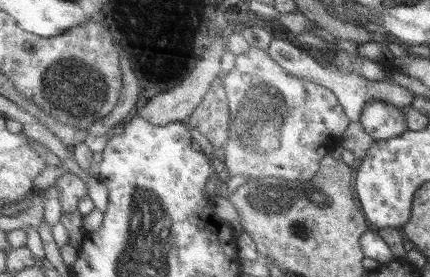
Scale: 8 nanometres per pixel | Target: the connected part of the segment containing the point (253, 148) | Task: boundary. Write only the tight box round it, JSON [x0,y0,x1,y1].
[221,48,353,181]

